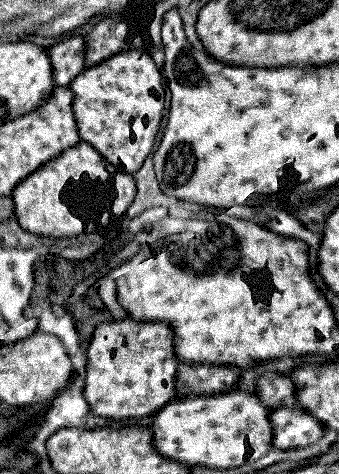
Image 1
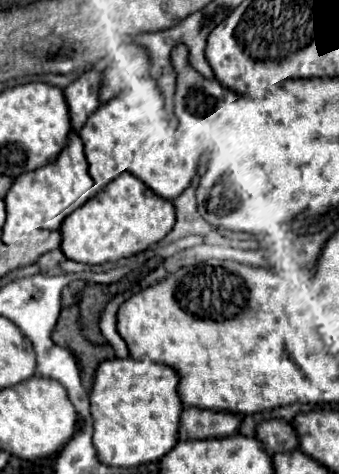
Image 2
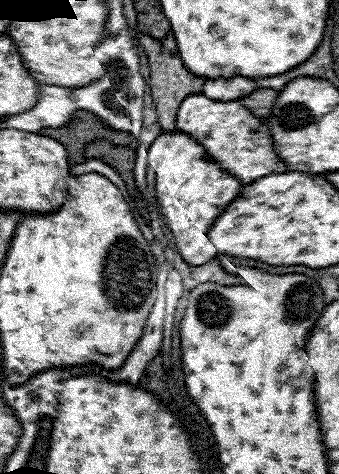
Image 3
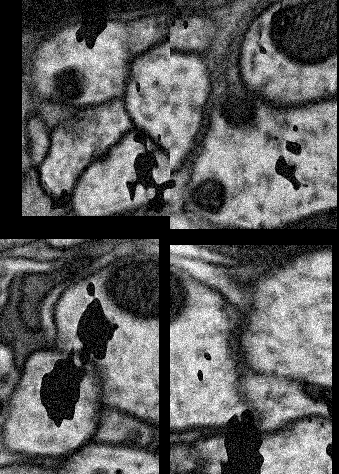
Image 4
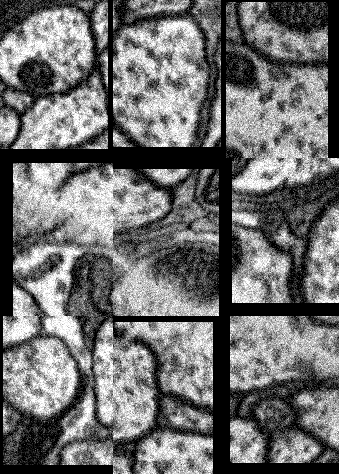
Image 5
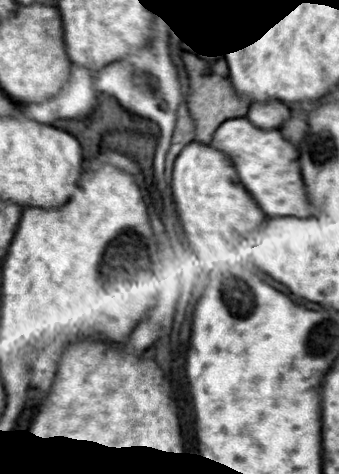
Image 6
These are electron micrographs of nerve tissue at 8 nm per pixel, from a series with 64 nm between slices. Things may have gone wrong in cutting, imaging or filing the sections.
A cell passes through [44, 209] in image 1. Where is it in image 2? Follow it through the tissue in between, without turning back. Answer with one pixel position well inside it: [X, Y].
[124, 219]

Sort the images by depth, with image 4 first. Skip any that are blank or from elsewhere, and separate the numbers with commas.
4, 3, 6, 5, 2, 1

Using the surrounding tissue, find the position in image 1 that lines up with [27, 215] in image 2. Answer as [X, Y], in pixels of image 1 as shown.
[12, 161]

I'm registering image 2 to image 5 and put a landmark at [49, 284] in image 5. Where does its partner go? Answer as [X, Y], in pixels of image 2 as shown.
[31, 316]

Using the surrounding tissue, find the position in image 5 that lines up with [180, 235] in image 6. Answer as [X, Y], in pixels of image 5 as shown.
[150, 228]

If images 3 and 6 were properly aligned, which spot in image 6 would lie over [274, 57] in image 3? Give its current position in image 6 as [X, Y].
[309, 87]

